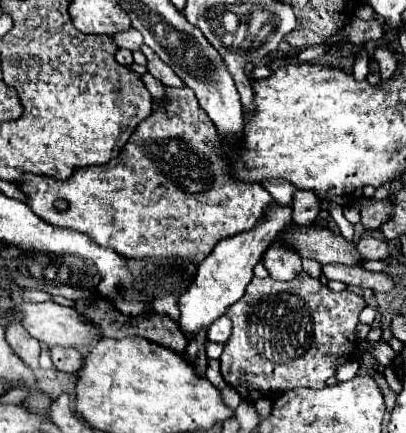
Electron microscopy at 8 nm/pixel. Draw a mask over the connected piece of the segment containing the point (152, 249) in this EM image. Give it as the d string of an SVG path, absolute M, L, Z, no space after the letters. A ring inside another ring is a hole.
M183 86L183 88L167 88L167 102L165 106L159 106L153 102L153 114L149 118L145 118L137 128L135 132L131 134L131 138L127 140L127 144L121 148L119 156L113 158L111 162L107 164L101 164L101 166L87 166L87 168L75 168L75 172L71 174L71 178L67 180L55 180L51 176L39 176L39 174L33 174L33 172L25 172L25 178L17 182L17 186L21 188L21 192L27 196L27 206L45 222L53 224L53 226L59 226L59 228L71 228L71 230L77 230L81 234L87 234L95 240L95 244L103 246L103 248L111 248L115 252L119 252L121 256L125 258L149 258L149 256L169 256L169 254L177 254L177 256L183 256L187 260L193 260L193 262L201 262L203 258L207 258L211 254L211 250L215 248L215 244L219 240L225 240L225 238L231 238L235 234L241 234L241 232L247 232L249 228L255 228L265 212L269 210L269 206L275 202L273 196L261 186L261 184L243 184L243 182L235 182L227 168L225 168L225 158L223 154L219 152L219 148L215 148L215 138L219 136L217 128L211 124L209 116L203 112L203 108L199 108L199 102L195 100L195 94L191 92L191 88ZM57 200L65 200L67 202L67 208L65 210L59 210L55 206Z

